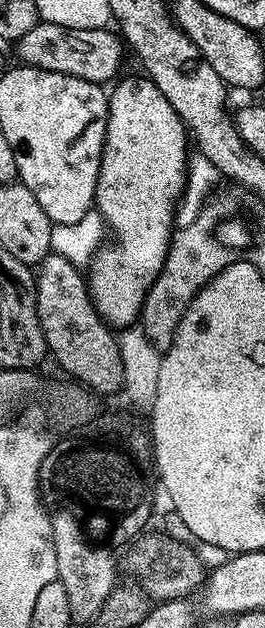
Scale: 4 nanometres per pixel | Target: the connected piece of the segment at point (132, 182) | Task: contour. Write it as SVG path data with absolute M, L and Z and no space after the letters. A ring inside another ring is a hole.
M142 75L121 81L108 93L110 110L106 120L106 142L102 148L102 162L94 192L94 205L105 221L105 228L110 233L114 232L114 245L107 244L100 248L88 266L90 300L103 321L114 327L129 326L139 318L146 291L152 287L164 267L172 230L176 225L175 208L186 186L188 160L186 124L176 111L172 111L168 99L160 95L160 87Z

